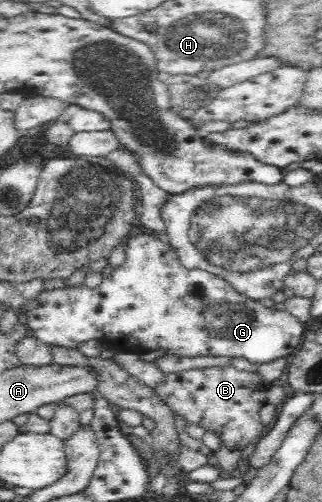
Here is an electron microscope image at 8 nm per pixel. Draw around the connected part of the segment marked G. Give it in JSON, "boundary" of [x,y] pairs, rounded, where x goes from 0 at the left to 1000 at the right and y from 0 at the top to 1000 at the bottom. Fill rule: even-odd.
{"boundary":[[[419,458],[407,472],[394,474],[388,494],[391,516],[376,530],[357,532],[342,550],[320,556],[320,562],[298,576],[276,576],[242,570],[202,570],[189,576],[165,580],[134,580],[124,592],[81,614],[71,625],[68,641],[90,657],[93,665],[130,683],[165,691],[202,691],[205,695],[242,695],[242,689],[273,677],[314,675],[360,677],[360,675],[425,675],[432,691],[460,693],[457,701],[475,695],[525,697],[528,705],[559,711],[711,711],[755,713],[789,725],[835,723],[873,711],[901,711],[935,685],[941,673],[944,647],[935,645],[904,624],[891,620],[863,620],[860,616],[817,612],[811,604],[783,600],[767,592],[736,584],[699,556],[668,552],[630,536],[581,536],[562,528],[543,500],[519,486],[500,482],[478,466],[457,466]]]}

